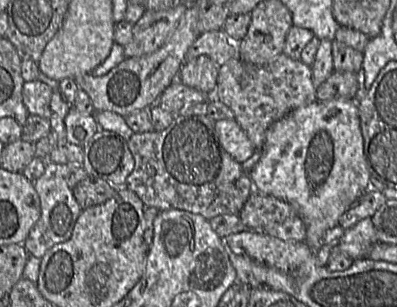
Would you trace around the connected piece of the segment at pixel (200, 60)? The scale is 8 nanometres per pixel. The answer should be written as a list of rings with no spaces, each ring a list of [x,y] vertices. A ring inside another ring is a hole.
[[[200,55],[188,62],[184,62],[176,80],[206,94],[214,94],[219,67],[208,56]]]

